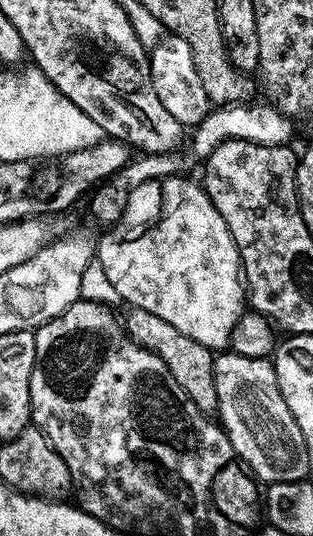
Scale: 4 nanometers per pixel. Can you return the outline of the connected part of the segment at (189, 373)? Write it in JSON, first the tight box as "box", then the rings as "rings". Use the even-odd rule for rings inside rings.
{"box":[125,307,219,414],"rings":[[[132,307],[130,311],[131,313],[127,316],[127,324],[125,323],[127,335],[148,348],[150,352],[156,352],[163,359],[165,366],[169,366],[173,378],[177,378],[181,390],[189,394],[191,401],[201,411],[205,414],[214,413],[219,407],[219,398],[215,385],[215,361],[212,349],[201,346],[201,342],[181,334],[181,330],[169,326],[169,322],[165,322],[157,314],[149,314],[137,307]]]}

